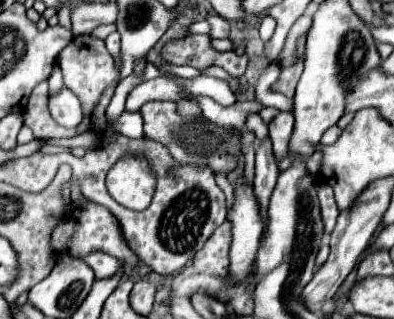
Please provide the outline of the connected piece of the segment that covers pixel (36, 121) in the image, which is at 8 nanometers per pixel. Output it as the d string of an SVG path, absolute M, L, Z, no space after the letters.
M44 81L32 91L26 111L24 111L24 125L28 125L36 139L50 139L50 137L74 137L74 129L64 129L58 125L48 113L49 90L47 81Z

